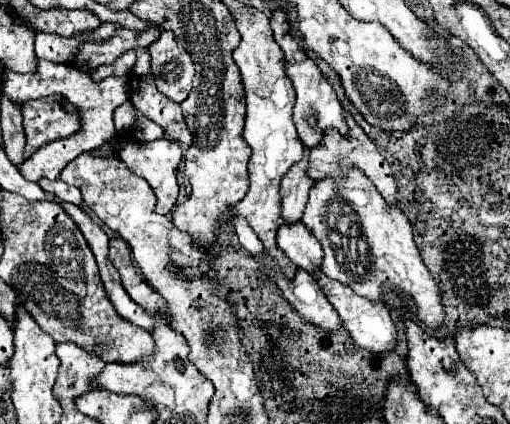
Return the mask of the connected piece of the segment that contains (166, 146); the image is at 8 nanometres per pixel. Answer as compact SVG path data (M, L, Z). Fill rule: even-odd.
M118 135L120 143L122 143L122 149L120 149L120 159L126 163L126 167L146 179L152 187L152 191L156 193L158 197L158 203L156 203L156 211L166 215L174 203L176 203L176 197L178 197L178 181L176 181L176 169L182 161L182 147L176 143L176 141L164 141L164 139L158 139L158 141L152 141L152 143L140 143L136 139L132 139L132 135Z

